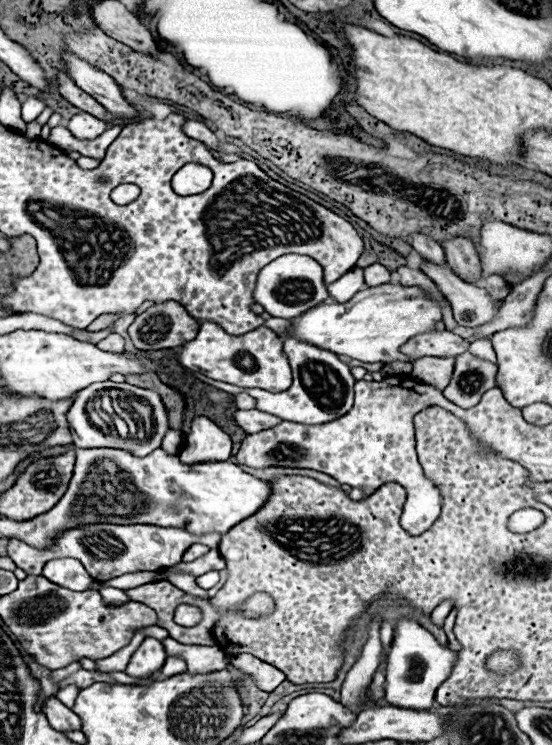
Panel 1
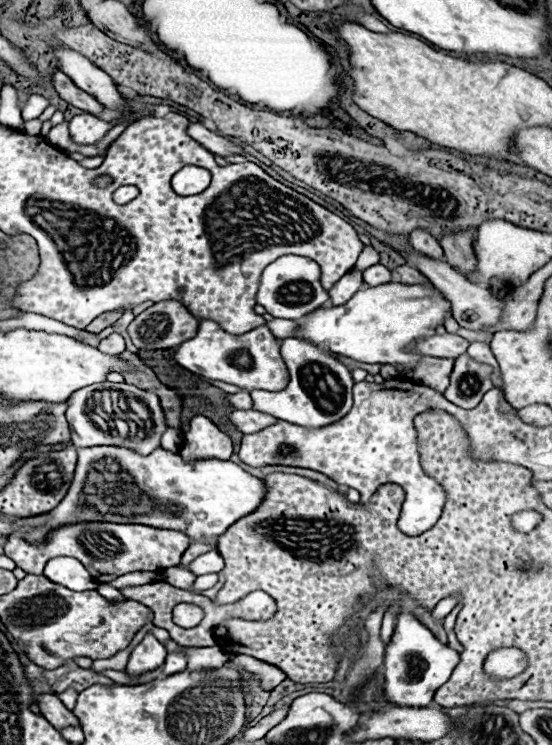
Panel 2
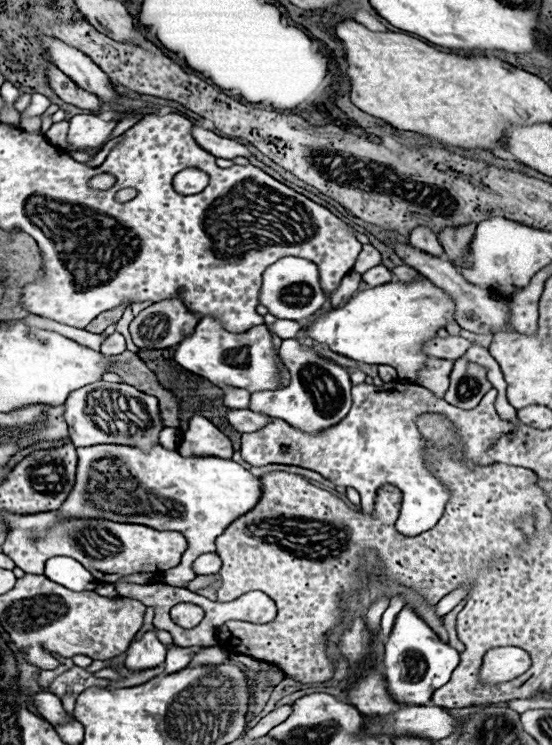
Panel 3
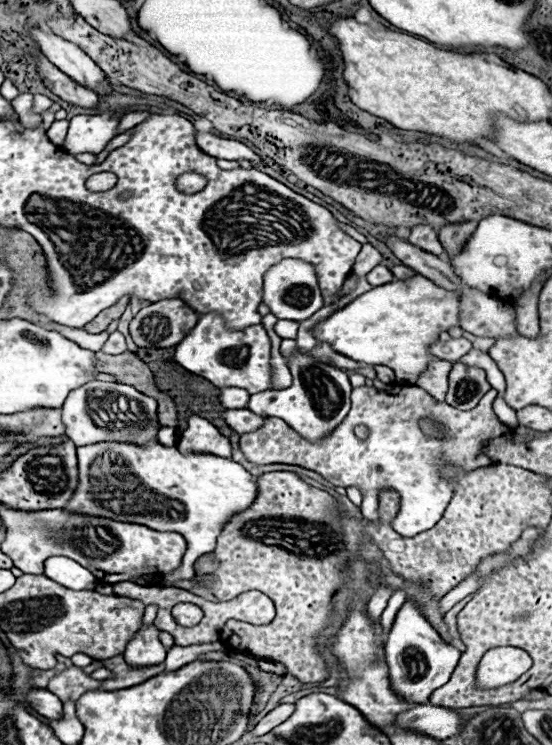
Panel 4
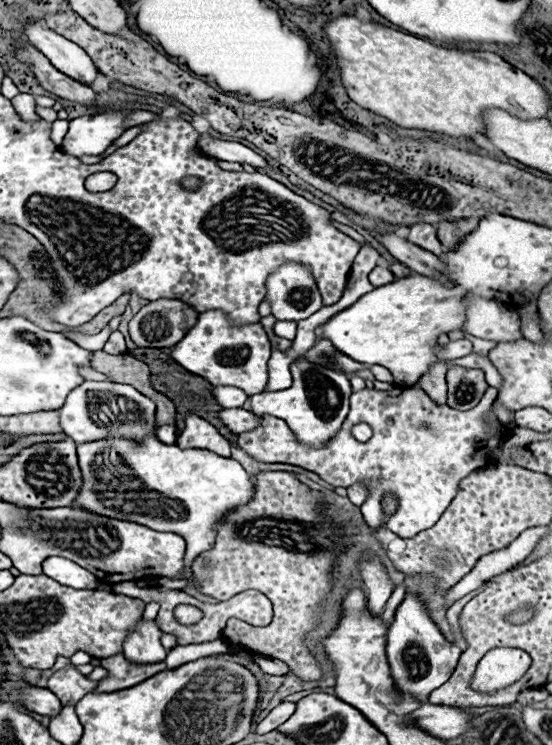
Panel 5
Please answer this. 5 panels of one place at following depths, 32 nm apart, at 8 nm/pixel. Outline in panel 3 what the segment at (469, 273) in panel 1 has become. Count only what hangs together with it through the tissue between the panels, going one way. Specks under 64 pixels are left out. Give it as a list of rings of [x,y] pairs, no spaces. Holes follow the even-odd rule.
[[[468,224],[466,228],[446,228],[438,236],[440,244],[444,246],[446,258],[452,264],[460,262],[464,256],[470,254],[470,242],[474,238],[474,230],[476,230],[476,224]]]

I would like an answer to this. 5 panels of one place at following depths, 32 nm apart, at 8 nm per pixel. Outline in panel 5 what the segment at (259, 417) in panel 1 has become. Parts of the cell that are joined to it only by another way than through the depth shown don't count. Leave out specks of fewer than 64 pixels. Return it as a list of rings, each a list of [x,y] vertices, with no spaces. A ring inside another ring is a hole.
[[[226,408],[218,416],[236,434],[250,432],[252,428],[256,428],[260,424],[258,416],[254,416],[250,410],[244,410],[244,408]]]

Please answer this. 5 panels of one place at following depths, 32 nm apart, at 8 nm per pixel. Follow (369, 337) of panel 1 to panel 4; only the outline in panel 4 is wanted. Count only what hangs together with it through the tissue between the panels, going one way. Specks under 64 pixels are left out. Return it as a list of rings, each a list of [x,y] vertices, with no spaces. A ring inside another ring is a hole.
[[[416,274],[410,280],[388,282],[360,294],[348,306],[320,320],[312,328],[312,334],[318,342],[328,342],[336,352],[356,362],[392,368],[396,382],[406,380],[406,384],[416,384],[420,372],[424,372],[434,358],[426,348],[450,326],[458,326],[456,294]]]

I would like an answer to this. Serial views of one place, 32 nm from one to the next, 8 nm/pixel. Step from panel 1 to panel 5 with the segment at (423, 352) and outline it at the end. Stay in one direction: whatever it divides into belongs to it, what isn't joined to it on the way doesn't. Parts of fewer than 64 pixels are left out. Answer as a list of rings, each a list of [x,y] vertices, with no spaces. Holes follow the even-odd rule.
[[[462,338],[462,340],[452,340],[448,342],[446,346],[436,346],[436,356],[440,360],[456,360],[456,358],[462,358],[462,356],[468,356],[472,352],[472,344],[470,340]]]

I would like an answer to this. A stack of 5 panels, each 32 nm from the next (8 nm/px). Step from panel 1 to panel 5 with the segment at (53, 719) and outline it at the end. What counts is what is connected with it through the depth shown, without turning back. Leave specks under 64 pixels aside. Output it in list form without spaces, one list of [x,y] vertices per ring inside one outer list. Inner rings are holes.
[[[22,686],[18,702],[24,708],[28,708],[36,714],[48,716],[48,718],[56,718],[62,710],[60,700],[48,688],[38,688],[38,686]]]

